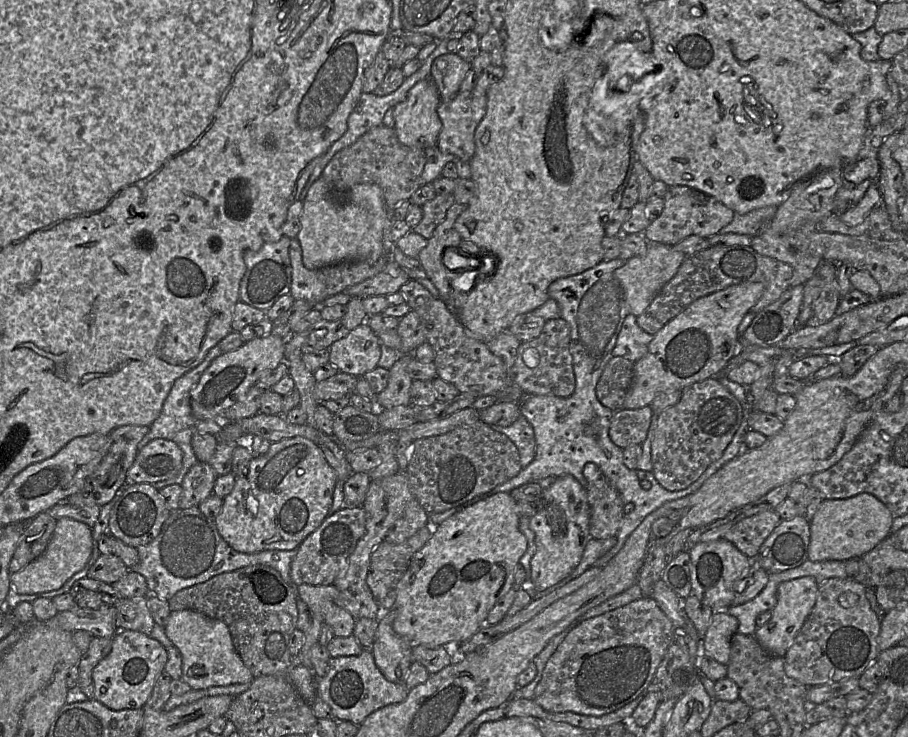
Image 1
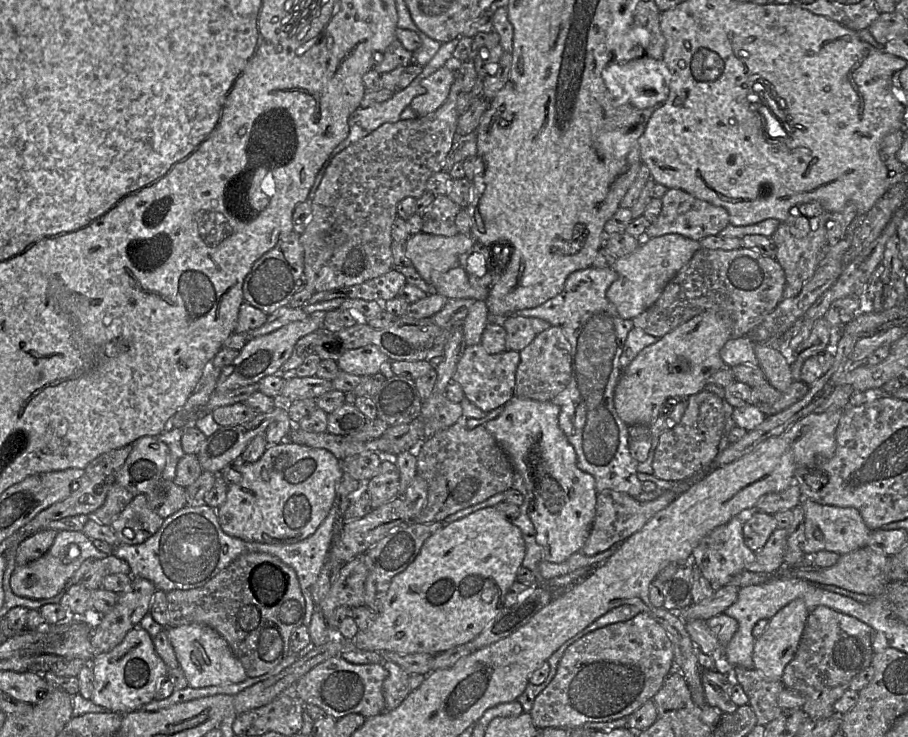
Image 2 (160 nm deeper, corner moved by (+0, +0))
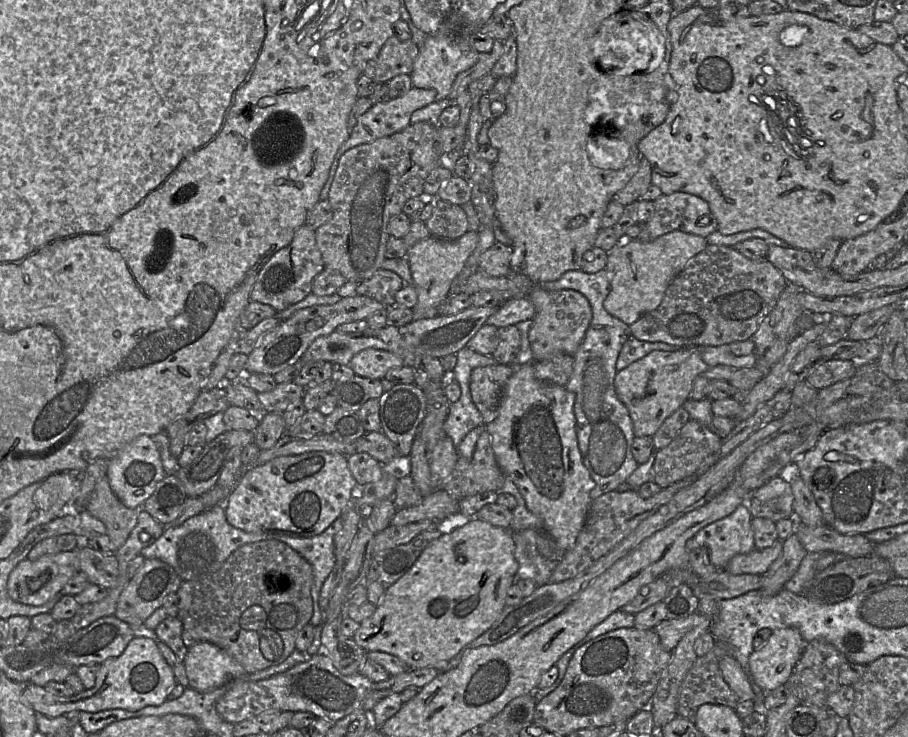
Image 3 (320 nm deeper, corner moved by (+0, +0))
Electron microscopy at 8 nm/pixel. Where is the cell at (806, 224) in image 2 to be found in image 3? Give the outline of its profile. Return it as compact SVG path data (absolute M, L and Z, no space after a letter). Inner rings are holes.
M788 283L774 309L765 317L756 333L750 339L756 344L756 368L765 375L783 358L790 342L798 336L796 335L796 321L805 313L799 303L800 291L799 287Z

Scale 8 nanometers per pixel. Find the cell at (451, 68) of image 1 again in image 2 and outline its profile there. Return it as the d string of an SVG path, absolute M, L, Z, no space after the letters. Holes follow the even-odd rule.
M456 75L455 81L450 88L447 99L435 112L425 117L416 117L410 120L407 119L399 120L393 123L384 123L367 136L342 150L332 159L324 177L316 189L314 198L312 200L312 217L306 226L305 231L300 235L300 243L304 250L304 275L306 281L304 287L313 290L315 293L349 287L379 277L393 269L394 265L391 252L393 239L391 232L393 222L397 217L397 204L406 197L413 197L416 199L419 198L426 191L426 183L429 178L435 173L443 170L447 154L449 153L453 140L456 136L456 126L459 117L456 104L460 92L461 83Z

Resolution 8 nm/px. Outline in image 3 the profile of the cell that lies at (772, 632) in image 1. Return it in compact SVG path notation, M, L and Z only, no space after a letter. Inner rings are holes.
M795 628L772 630L766 643L749 656L749 678L769 692L786 684L799 661L805 640Z

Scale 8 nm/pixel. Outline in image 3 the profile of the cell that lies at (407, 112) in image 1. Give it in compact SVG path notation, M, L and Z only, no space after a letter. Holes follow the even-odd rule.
M446 27L434 35L427 35L410 73L412 86L434 89L435 101L448 98L457 75L471 68L479 58L479 53L470 45L470 35L475 31L478 30Z

